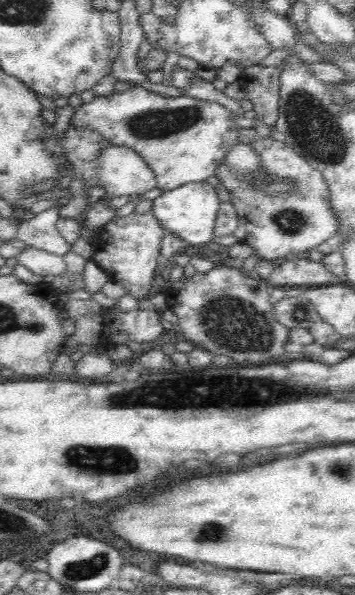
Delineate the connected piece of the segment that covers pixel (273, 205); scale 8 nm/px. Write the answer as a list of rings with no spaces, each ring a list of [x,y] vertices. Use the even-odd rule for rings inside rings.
[[[257,135],[251,144],[262,157],[264,167],[277,176],[293,178],[297,182],[299,193],[283,199],[267,195],[266,191],[256,187],[245,187],[244,181],[237,181],[232,169],[220,165],[217,168],[217,177],[221,185],[233,194],[233,205],[238,216],[238,228],[234,231],[239,243],[246,243],[257,250],[258,257],[267,261],[277,262],[291,258],[297,253],[315,251],[321,243],[329,241],[339,228],[338,219],[331,210],[328,197],[328,187],[322,173],[313,168],[294,149],[285,142],[271,138],[259,139]]]

